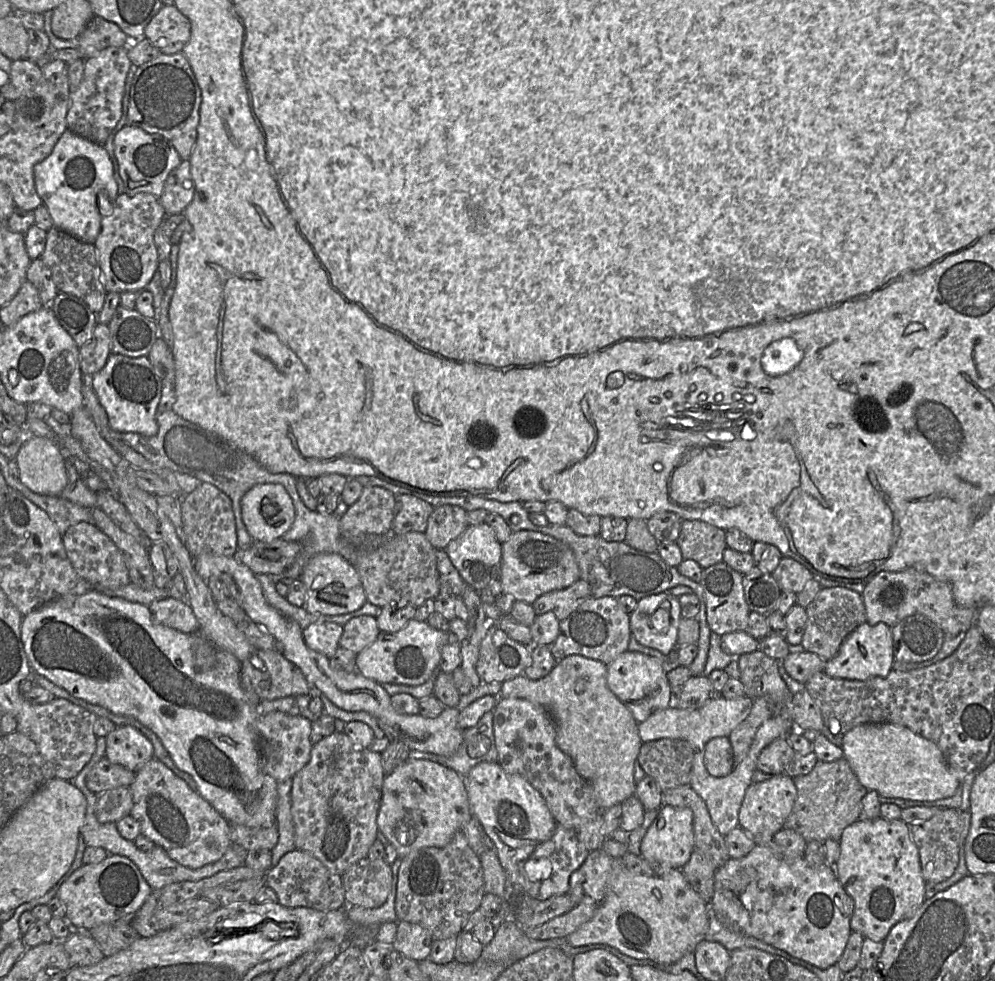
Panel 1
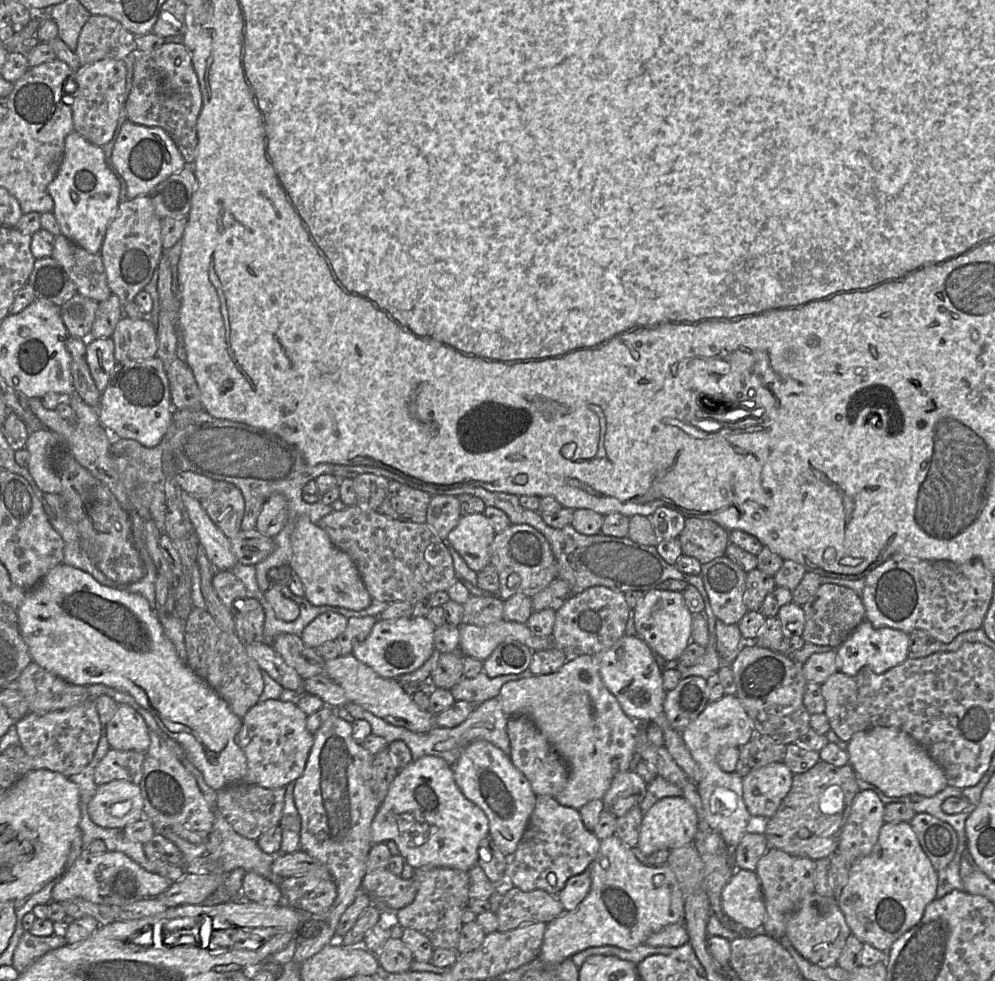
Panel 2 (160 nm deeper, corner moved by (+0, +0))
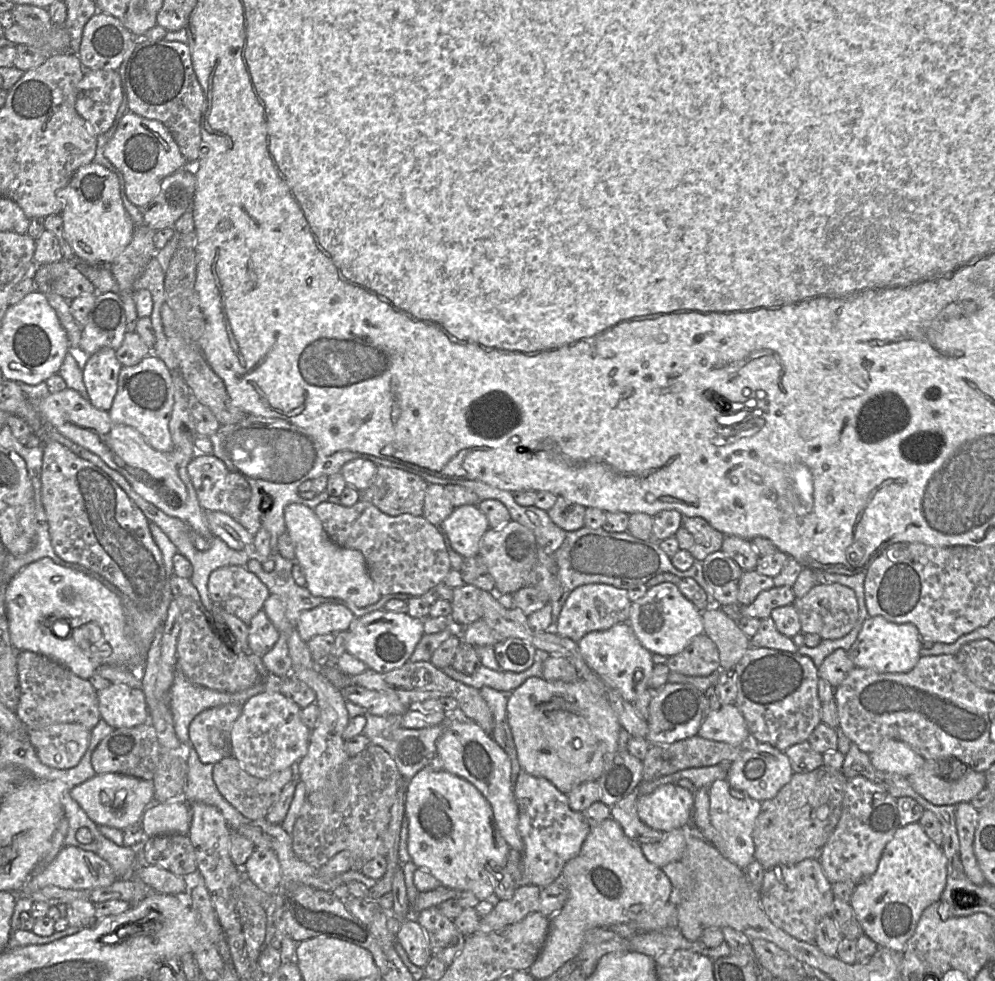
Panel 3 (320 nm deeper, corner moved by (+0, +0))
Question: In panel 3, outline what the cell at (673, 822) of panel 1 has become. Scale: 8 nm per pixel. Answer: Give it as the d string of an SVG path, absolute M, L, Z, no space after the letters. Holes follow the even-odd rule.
M664 784L637 799L638 817L649 827L669 832L693 819L694 794L677 784Z

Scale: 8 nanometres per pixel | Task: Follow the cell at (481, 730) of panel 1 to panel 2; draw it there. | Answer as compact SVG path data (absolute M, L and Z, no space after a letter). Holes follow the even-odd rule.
M498 696L477 704L469 717L456 727L433 727L429 731L423 733L417 733L404 727L394 726L354 703L349 702L343 705L343 707L355 719L368 721L371 725L371 734L384 737L388 744L396 740L403 741L411 751L412 761L416 761L424 756L436 756L444 759L450 766L453 766L466 747L477 740L486 740L500 748L506 755L510 756L510 741L507 734L507 721L509 717L503 712L502 704Z

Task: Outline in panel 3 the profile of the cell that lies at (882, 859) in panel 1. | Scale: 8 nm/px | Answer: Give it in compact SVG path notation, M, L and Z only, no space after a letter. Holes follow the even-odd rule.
M919 822L900 826L887 843L877 870L856 884L850 905L866 936L879 947L902 953L924 910L941 899L947 882L947 858Z

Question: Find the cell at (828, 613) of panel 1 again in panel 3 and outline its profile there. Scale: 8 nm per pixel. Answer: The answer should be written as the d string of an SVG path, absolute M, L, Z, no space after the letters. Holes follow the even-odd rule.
M816 583L803 597L795 598L795 607L803 634L817 634L822 640L840 639L847 635L858 619L855 592L838 583Z

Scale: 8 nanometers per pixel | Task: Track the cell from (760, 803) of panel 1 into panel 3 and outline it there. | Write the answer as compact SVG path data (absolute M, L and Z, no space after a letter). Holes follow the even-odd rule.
M750 741L743 749L743 754L730 764L726 780L732 789L742 792L760 802L774 798L794 774L790 760L784 751L768 743Z

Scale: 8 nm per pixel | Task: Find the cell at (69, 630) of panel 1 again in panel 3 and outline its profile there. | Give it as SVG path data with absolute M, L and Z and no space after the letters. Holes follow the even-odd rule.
M48 557L41 558L24 567L10 580L5 606L10 643L14 648L43 655L82 679L88 680L102 665L131 669L144 666L144 653L140 653L127 634L120 597L100 577L88 571L68 569ZM91 623L103 631L106 644L87 645L85 639L78 638L84 633L85 625Z

